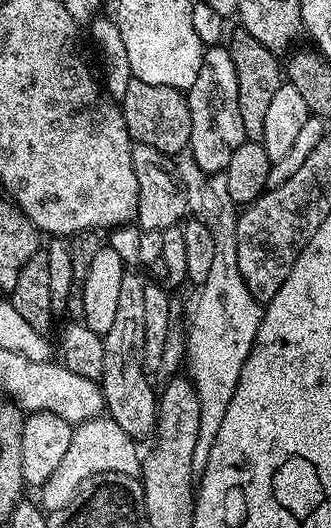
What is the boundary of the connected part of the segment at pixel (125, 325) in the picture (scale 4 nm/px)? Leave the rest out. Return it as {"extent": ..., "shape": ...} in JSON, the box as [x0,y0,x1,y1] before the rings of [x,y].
{"extent":[101,271,159,438],"shape":[[[135,271],[124,272],[119,289],[117,312],[113,327],[102,334],[103,376],[101,388],[106,416],[111,417],[130,437],[150,438],[155,431],[155,418],[159,415],[157,394],[144,369],[145,339],[145,281]]]}

